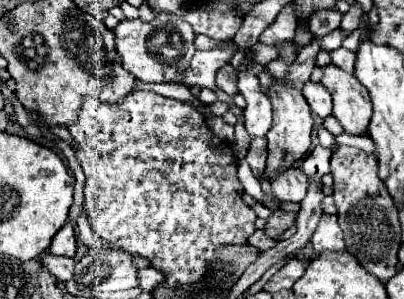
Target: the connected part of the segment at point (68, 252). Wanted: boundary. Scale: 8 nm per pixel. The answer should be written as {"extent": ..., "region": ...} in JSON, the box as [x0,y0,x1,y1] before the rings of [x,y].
{"extent":[50,222,76,258],"region":[[[66,222],[60,232],[52,238],[52,244],[50,244],[50,250],[52,254],[58,254],[58,256],[68,256],[68,258],[74,258],[76,254],[76,238],[74,238],[74,228],[70,222]]]}

